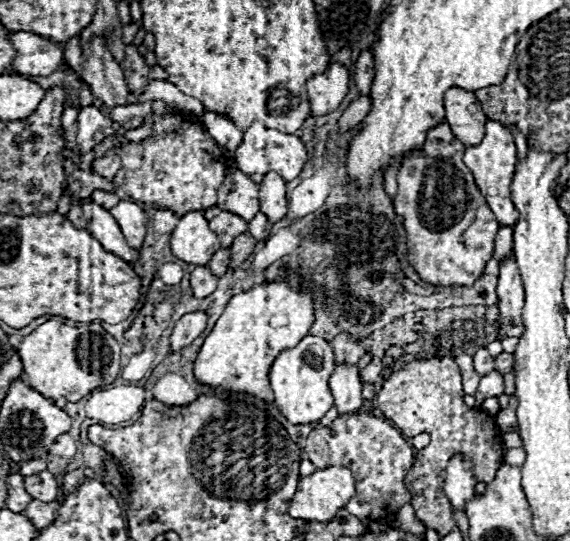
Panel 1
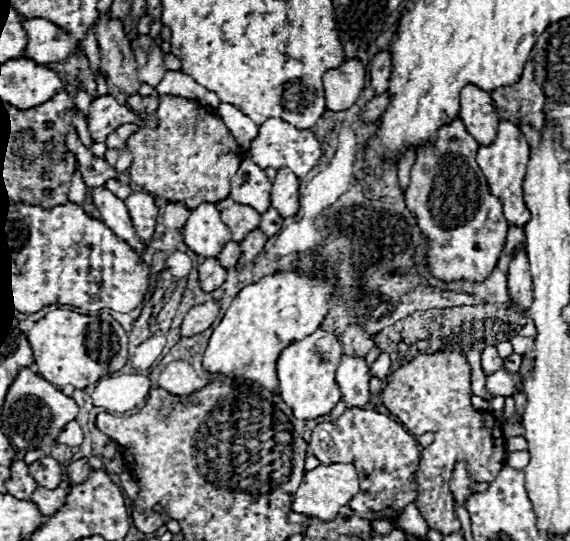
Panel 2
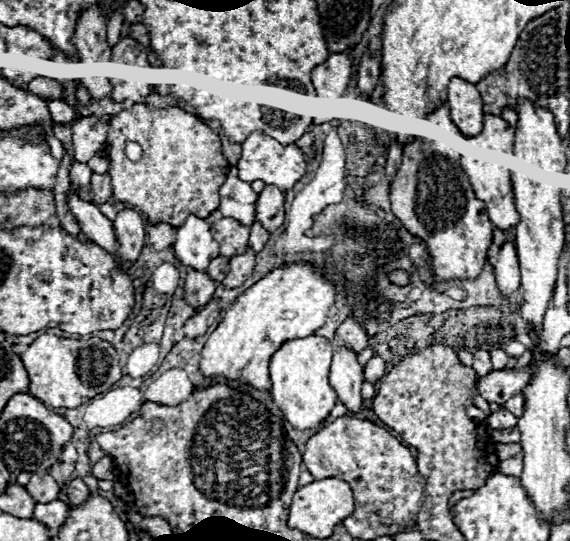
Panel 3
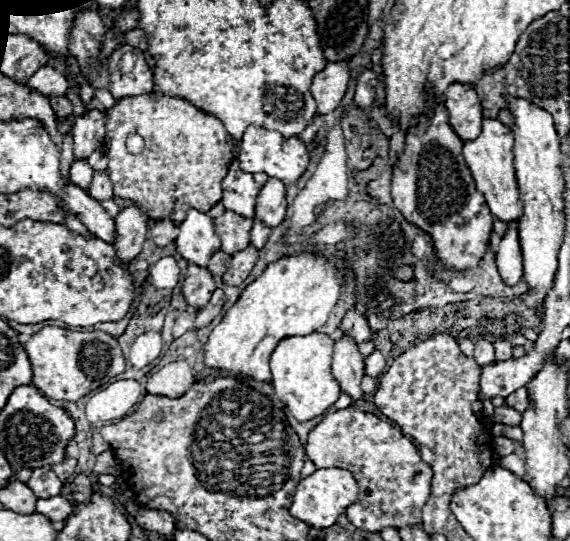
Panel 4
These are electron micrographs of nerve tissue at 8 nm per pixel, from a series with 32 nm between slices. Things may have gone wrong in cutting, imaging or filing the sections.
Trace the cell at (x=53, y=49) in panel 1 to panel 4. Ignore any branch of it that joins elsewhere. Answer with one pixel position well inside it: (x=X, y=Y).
(x=22, y=56)

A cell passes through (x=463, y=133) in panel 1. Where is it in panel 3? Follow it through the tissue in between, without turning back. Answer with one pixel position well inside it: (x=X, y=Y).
(x=466, y=108)

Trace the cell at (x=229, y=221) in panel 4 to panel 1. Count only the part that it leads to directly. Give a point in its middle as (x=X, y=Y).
(x=228, y=226)

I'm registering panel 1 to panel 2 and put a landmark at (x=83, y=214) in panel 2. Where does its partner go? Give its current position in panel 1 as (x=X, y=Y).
(x=72, y=226)

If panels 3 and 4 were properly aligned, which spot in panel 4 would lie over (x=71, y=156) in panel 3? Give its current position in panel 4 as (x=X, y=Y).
(x=72, y=151)

